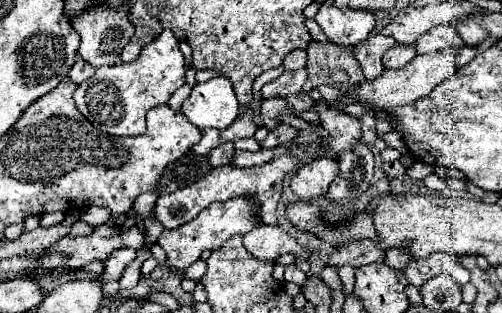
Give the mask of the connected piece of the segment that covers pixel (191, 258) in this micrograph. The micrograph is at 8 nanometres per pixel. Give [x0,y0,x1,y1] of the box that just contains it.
[158,197,258,269]

